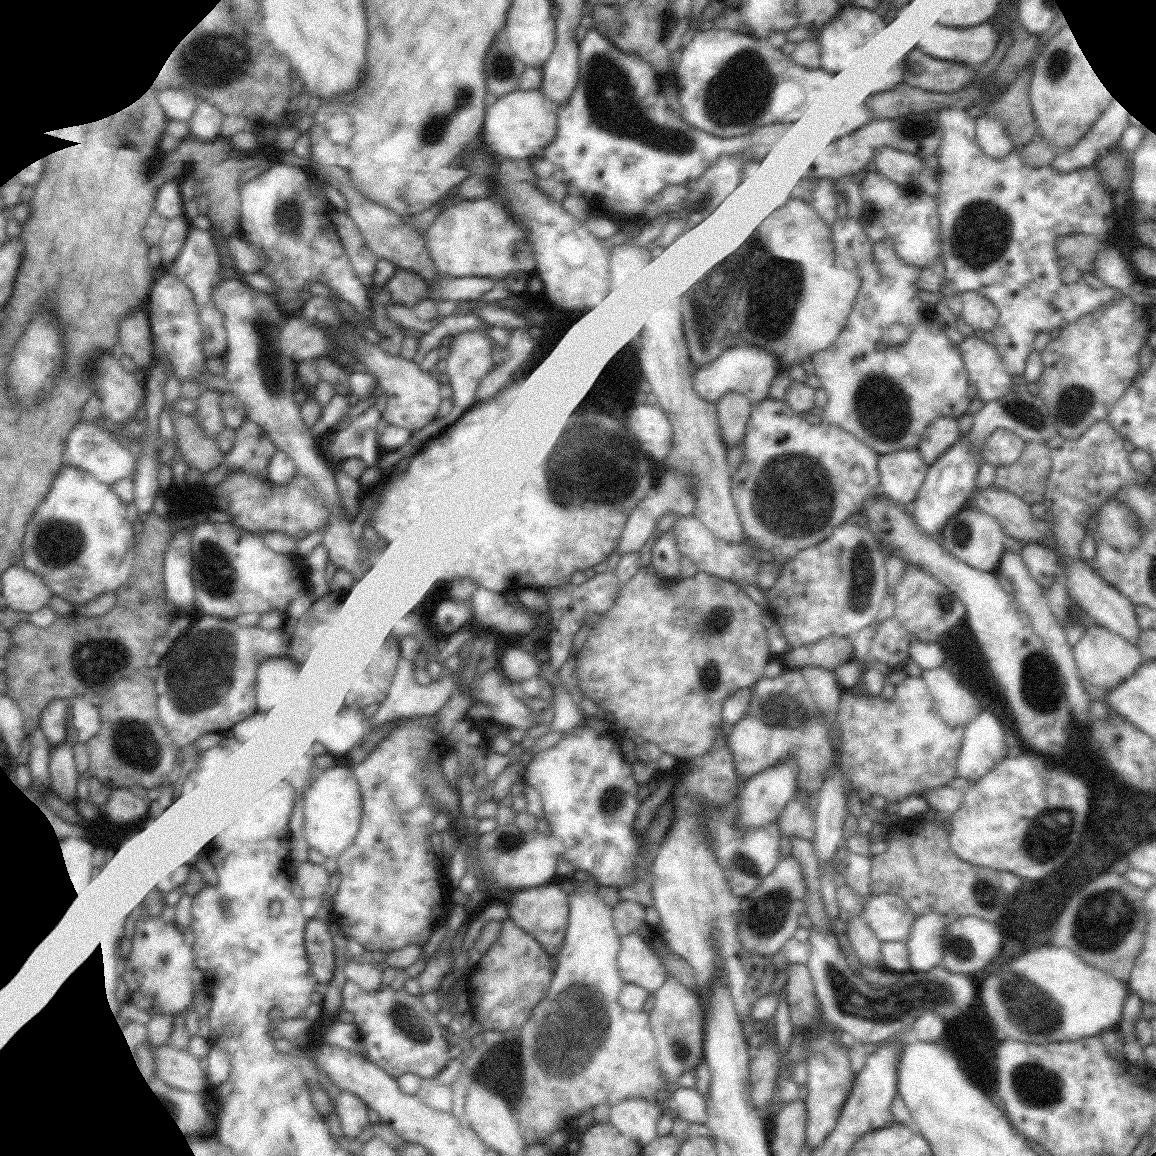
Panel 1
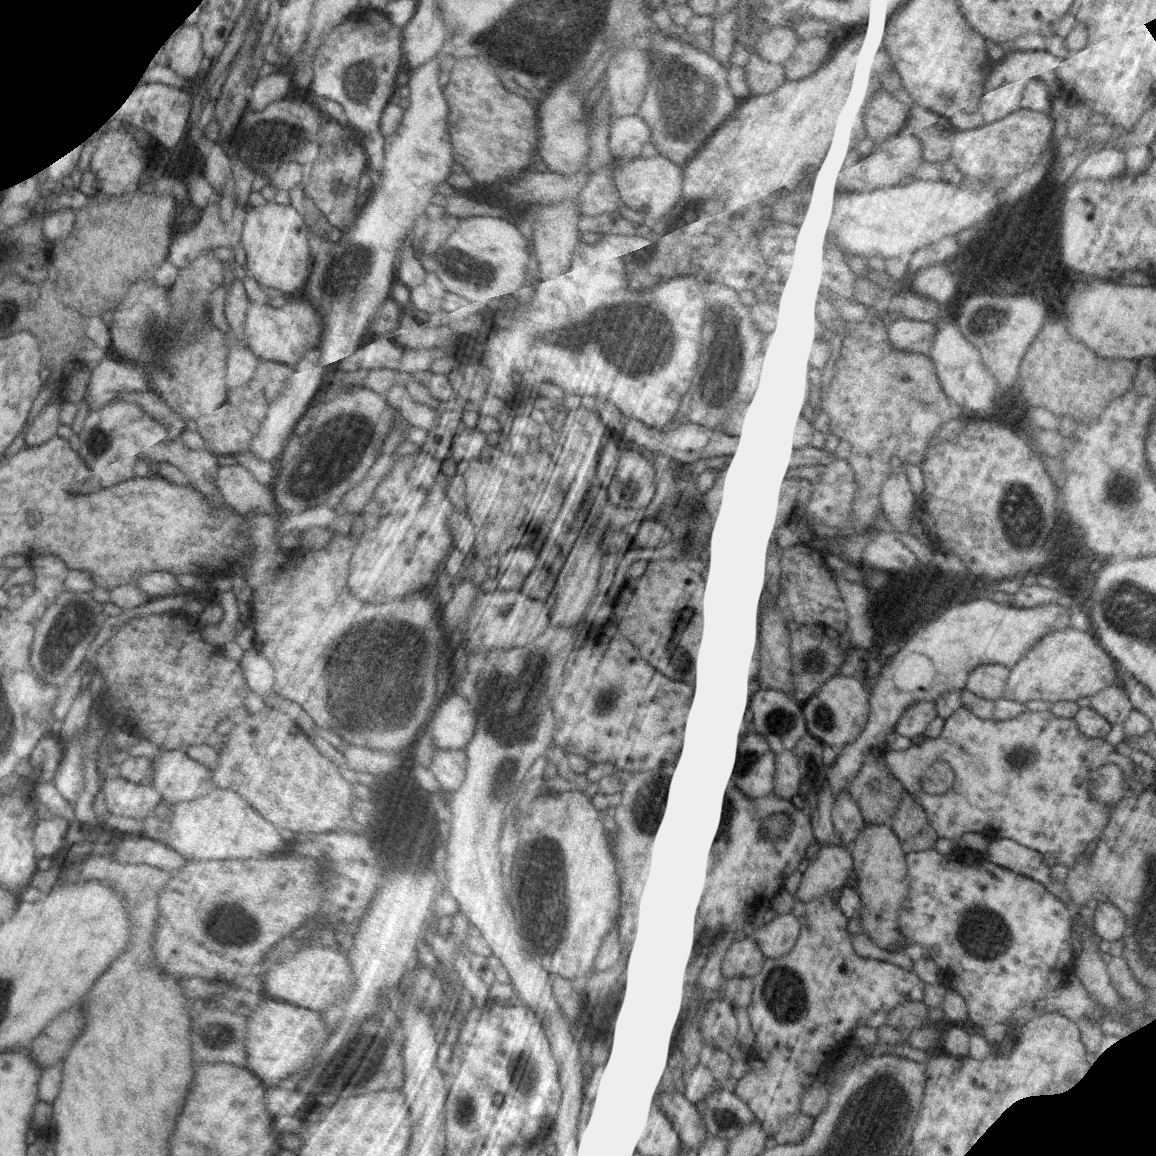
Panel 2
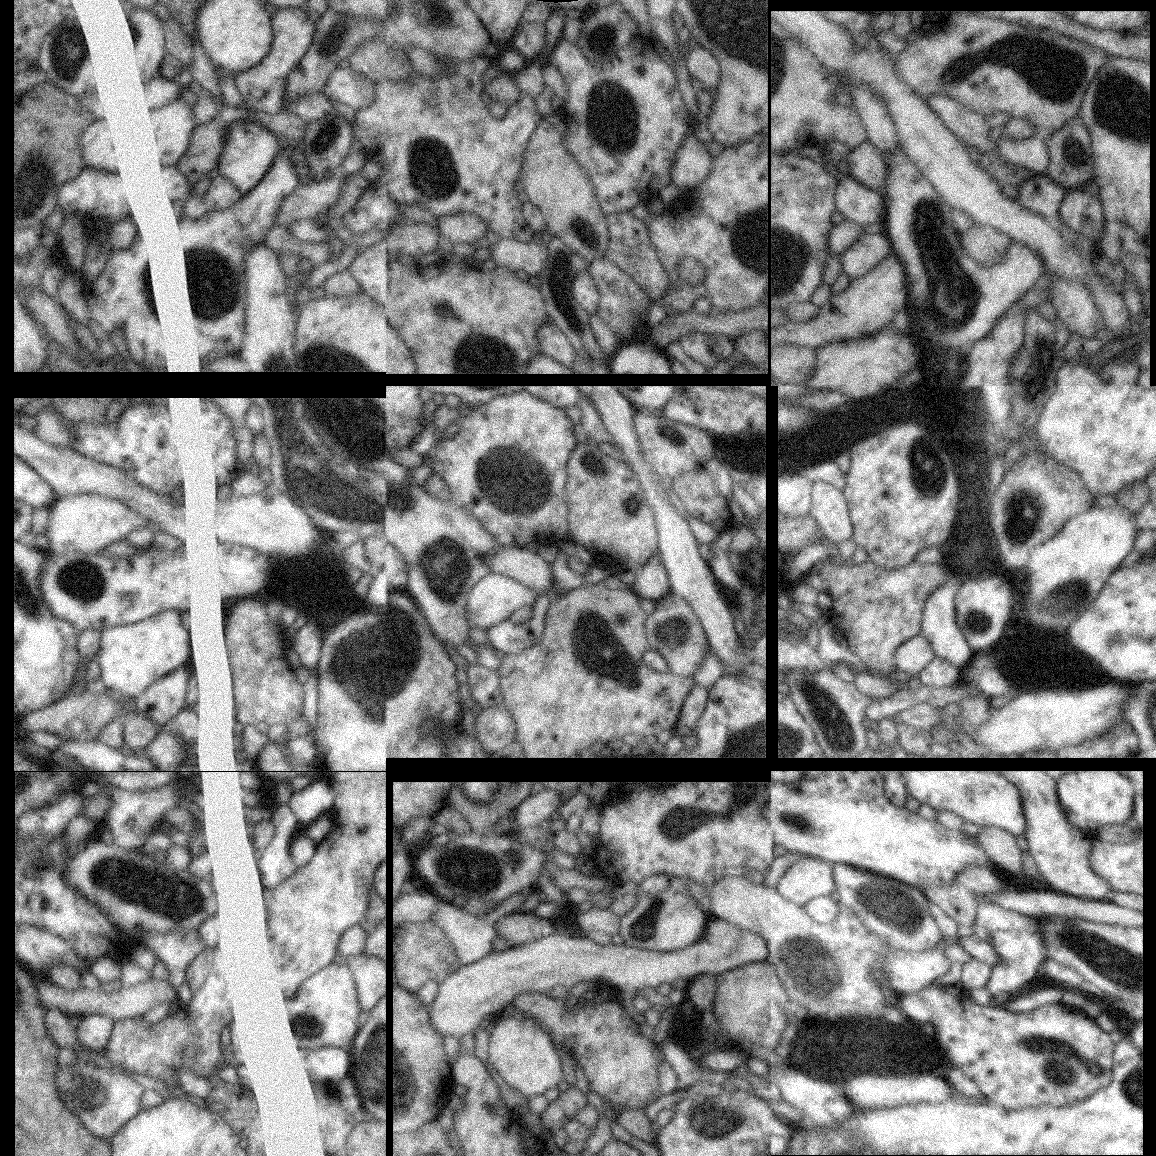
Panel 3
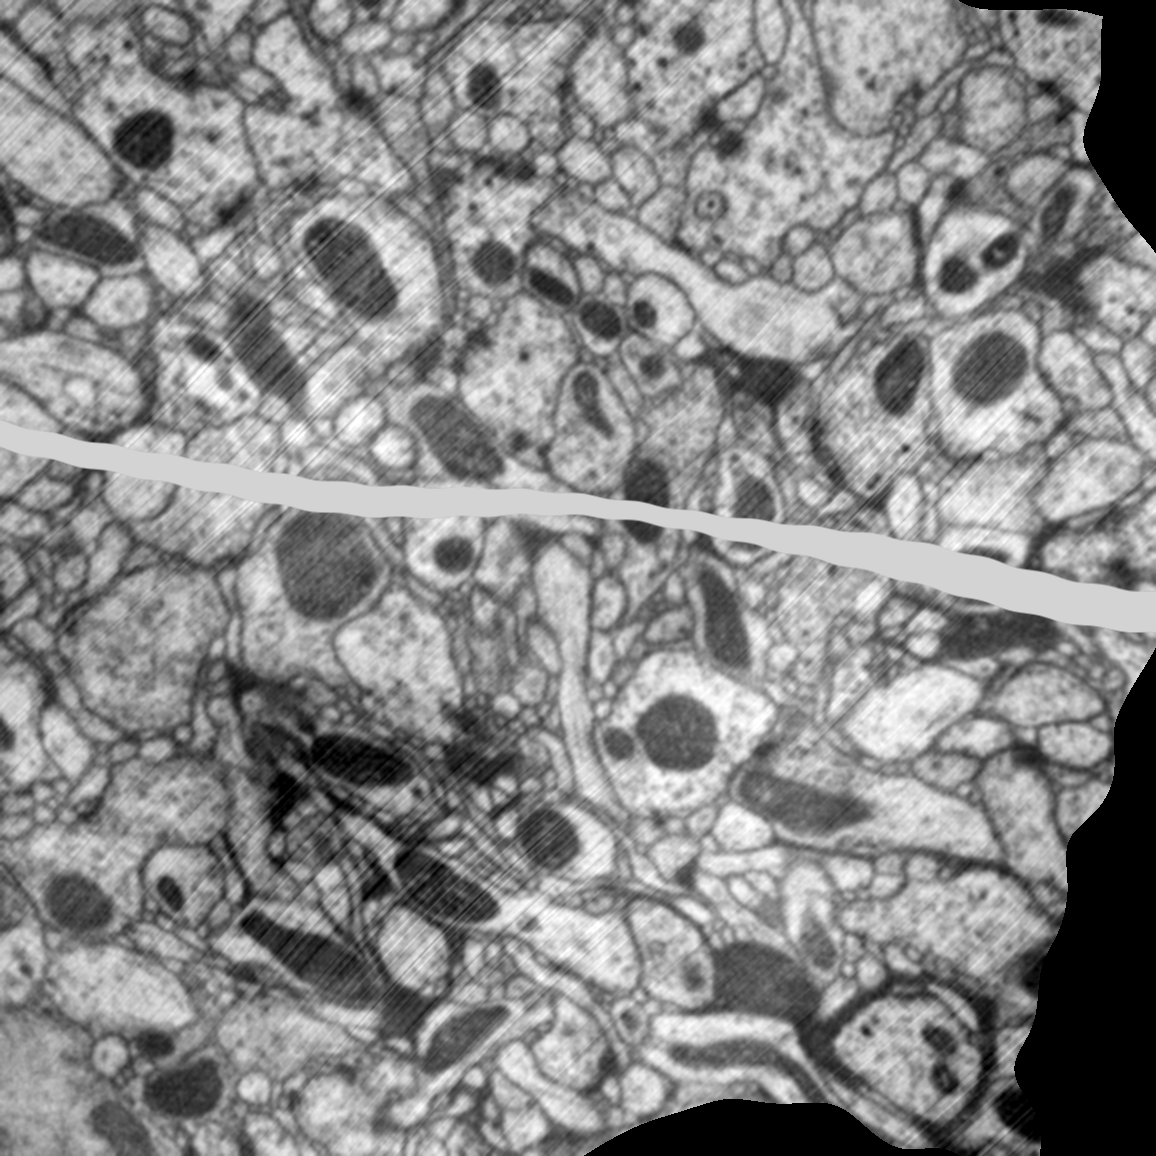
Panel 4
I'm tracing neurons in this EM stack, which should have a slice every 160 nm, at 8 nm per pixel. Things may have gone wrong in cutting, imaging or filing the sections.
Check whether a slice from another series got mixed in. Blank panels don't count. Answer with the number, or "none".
none

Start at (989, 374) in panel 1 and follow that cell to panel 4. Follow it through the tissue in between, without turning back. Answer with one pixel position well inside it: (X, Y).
(583, 160)

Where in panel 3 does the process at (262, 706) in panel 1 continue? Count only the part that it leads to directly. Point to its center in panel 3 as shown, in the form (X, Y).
(482, 988)

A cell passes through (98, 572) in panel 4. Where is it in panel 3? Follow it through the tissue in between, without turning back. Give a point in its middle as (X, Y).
(164, 699)

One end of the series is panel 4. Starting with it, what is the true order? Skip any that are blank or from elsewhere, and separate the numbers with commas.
4, 2, 3, 1

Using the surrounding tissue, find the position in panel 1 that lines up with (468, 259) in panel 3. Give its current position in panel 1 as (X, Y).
(955, 328)

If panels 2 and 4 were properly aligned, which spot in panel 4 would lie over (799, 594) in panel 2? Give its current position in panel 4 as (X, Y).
(682, 440)

